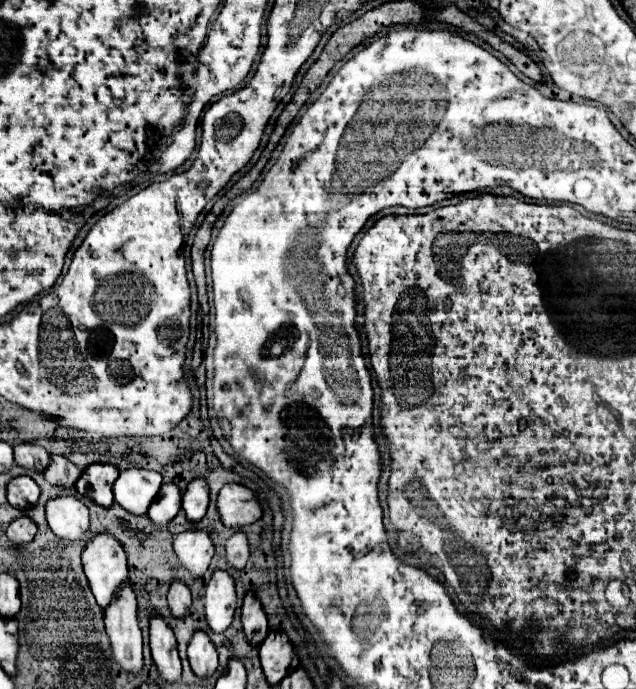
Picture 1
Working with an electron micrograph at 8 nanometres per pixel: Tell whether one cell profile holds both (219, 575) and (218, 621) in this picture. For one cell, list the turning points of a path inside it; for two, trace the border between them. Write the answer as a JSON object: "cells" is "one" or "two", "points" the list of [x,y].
{"cells":"one","points":[[222,598]]}

